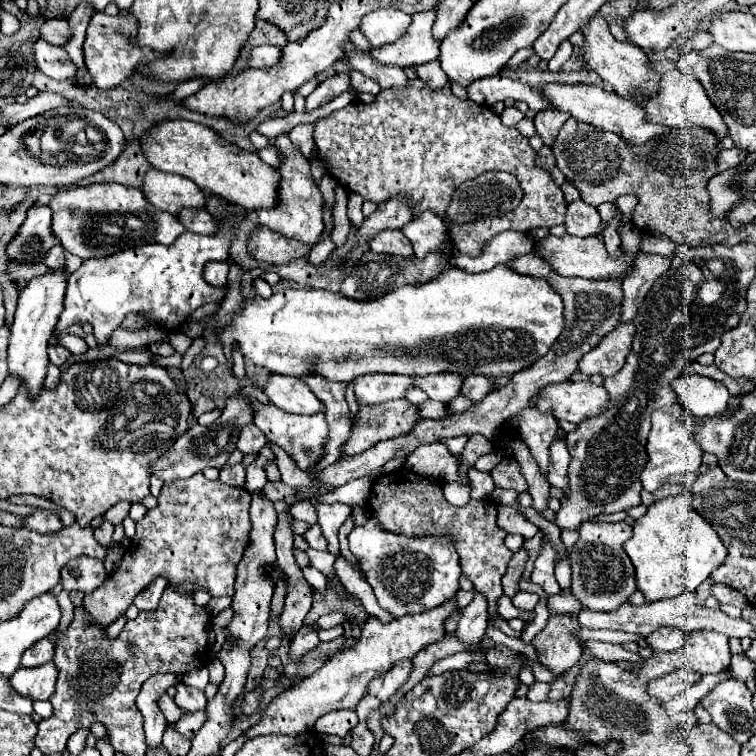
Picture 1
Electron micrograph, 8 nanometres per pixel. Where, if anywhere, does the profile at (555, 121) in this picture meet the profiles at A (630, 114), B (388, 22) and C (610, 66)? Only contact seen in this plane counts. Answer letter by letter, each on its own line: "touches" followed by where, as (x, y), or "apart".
A: touches (563, 110)
B: apart
C: apart

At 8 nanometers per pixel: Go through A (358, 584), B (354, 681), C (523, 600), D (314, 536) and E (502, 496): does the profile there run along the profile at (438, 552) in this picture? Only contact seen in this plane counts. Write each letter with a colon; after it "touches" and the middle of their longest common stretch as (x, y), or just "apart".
A: touches (376, 599)
B: touches (425, 610)
C: apart
D: apart
E: apart

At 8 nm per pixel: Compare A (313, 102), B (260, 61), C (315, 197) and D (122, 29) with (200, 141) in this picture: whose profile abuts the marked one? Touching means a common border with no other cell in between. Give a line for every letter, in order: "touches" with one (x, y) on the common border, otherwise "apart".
A: apart
B: apart
C: touches (278, 194)
D: apart

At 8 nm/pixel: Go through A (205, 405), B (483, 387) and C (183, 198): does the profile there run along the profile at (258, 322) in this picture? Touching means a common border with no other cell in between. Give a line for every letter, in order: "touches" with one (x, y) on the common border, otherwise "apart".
A: apart
B: touches (479, 373)
C: apart

